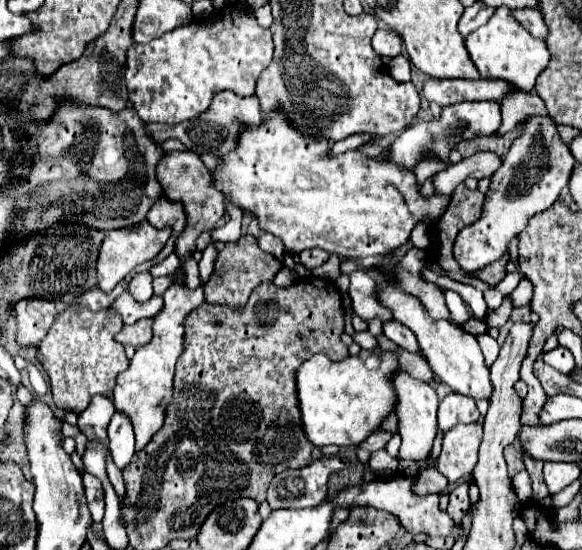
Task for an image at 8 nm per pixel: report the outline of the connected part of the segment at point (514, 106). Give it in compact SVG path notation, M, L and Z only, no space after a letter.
M517 89L503 97L501 109L505 111L507 131L513 131L517 127L517 119L523 119L523 117L533 115L533 113L547 113L545 103L541 103L537 93L533 93L533 91L523 93L523 91L517 91Z

